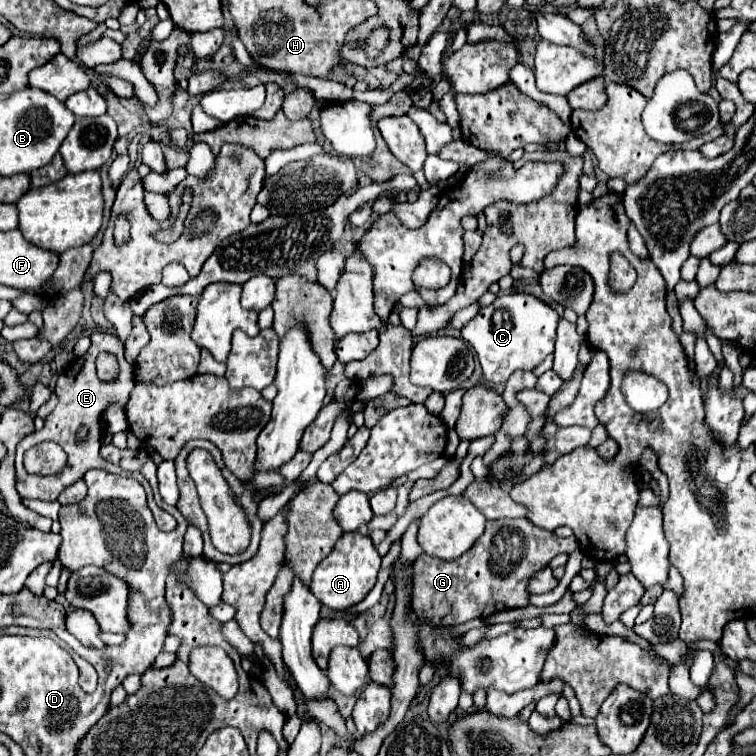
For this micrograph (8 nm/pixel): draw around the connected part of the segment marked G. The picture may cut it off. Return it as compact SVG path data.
M528 519L486 521L486 531L462 557L442 561L422 553L414 561L414 615L434 623L436 627L454 627L504 609L526 607L528 579L536 571L548 567L558 553L572 553L576 547L578 541L574 537L562 539L554 531L534 527Z

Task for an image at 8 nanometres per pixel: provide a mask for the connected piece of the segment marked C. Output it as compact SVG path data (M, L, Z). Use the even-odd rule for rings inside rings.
M502 293L500 299L480 309L478 315L464 325L462 337L478 353L484 381L500 385L506 383L516 369L532 371L554 351L556 327L558 313L538 297L526 293Z

